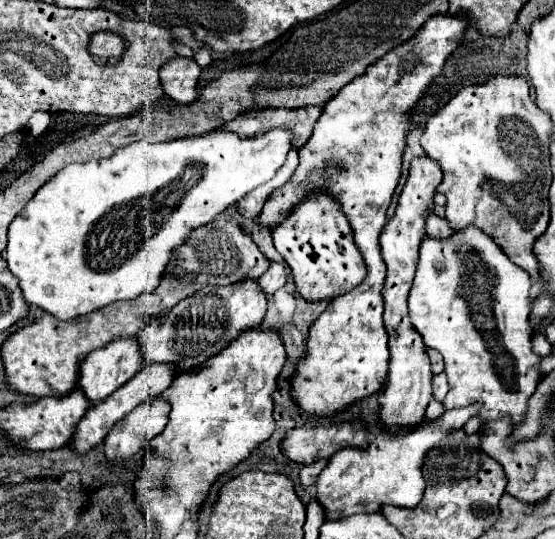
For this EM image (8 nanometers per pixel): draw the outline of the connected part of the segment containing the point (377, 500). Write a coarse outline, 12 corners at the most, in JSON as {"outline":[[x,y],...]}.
{"outline":[[480,405],[336,451],[316,481],[330,519],[416,507],[422,461]]}

